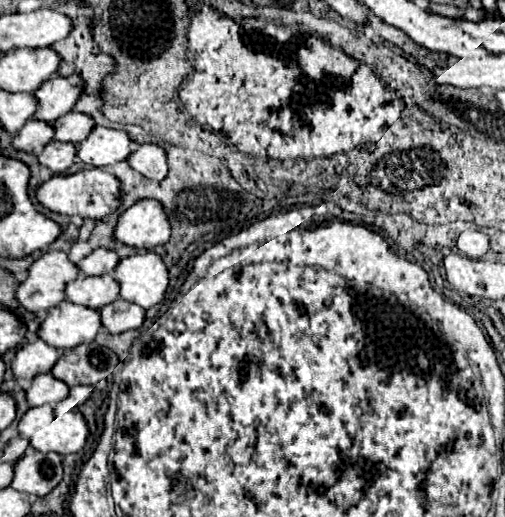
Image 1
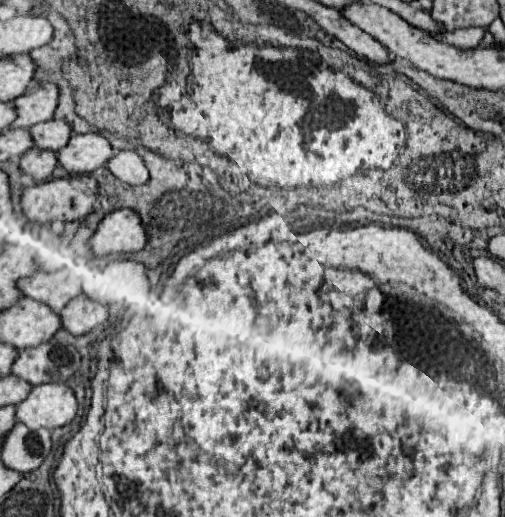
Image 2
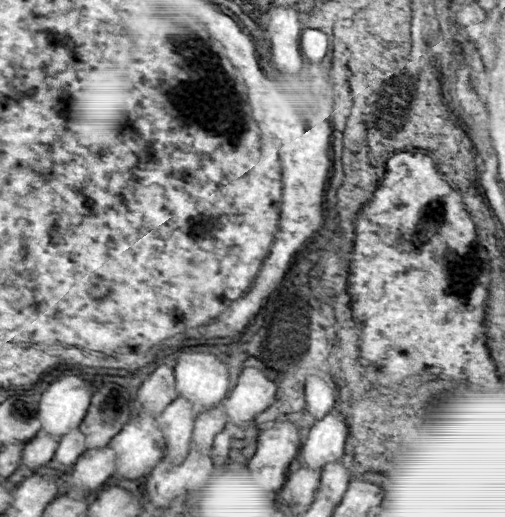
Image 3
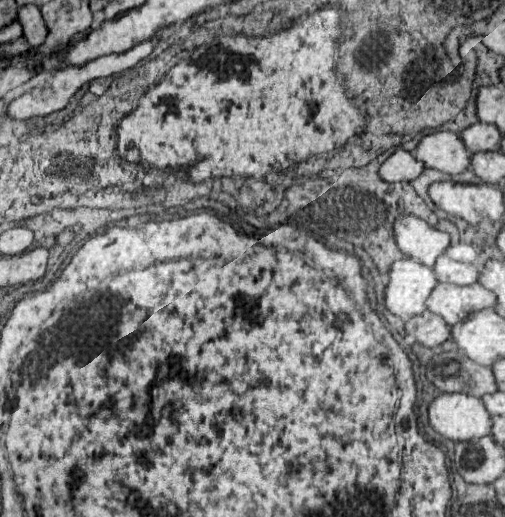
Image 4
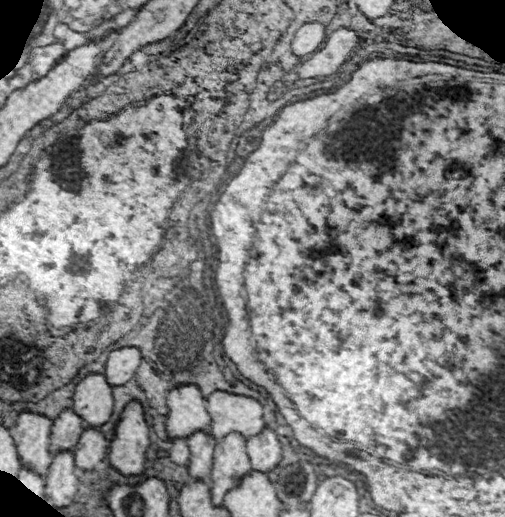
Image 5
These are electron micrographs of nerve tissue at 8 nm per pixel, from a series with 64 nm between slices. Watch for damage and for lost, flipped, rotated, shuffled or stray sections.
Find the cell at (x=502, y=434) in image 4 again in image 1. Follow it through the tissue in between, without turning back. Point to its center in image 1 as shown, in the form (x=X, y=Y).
(x=34, y=424)

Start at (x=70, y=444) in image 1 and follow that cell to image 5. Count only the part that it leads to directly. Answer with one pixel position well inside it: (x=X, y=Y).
(x=335, y=510)

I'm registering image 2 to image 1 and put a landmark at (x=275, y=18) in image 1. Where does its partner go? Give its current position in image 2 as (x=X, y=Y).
(x=282, y=45)

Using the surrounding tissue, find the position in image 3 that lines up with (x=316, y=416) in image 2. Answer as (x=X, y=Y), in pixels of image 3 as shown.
(x=90, y=149)

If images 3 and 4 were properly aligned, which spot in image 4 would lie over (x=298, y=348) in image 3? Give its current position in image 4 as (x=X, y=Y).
(x=350, y=196)

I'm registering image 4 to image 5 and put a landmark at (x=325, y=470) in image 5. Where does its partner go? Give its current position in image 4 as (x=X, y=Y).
(x=433, y=395)

